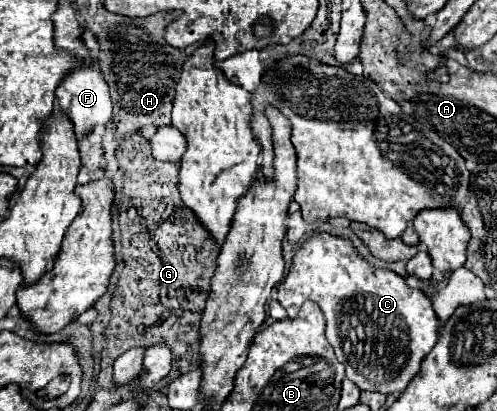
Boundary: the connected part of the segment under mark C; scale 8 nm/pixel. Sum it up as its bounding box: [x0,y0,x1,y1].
[278,232,438,392]

